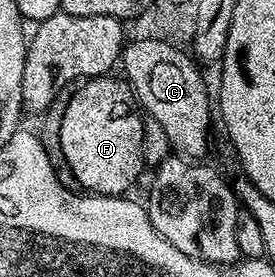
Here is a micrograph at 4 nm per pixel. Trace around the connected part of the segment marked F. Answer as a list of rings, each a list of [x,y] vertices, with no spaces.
[[[110,74],[86,79],[71,98],[67,114],[63,114],[61,127],[61,145],[67,154],[68,164],[75,170],[75,178],[79,178],[86,193],[99,196],[120,196],[128,193],[128,188],[140,178],[141,171],[146,171],[147,168],[143,154],[145,120],[140,111],[133,112],[135,97],[128,83],[121,78],[116,80],[115,77],[116,75]]]

